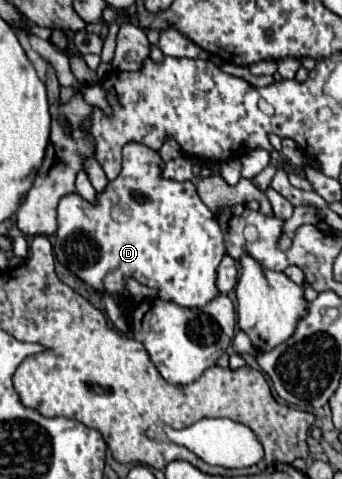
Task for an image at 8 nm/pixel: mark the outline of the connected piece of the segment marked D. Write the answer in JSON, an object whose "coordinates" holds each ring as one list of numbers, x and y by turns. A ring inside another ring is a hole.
{"coordinates":[[135,142,123,146,121,172,115,180,107,184,107,188,121,190,113,192,105,200,105,204,103,192,97,192,95,202,87,202,77,192,65,194,59,200,53,254,93,292,105,292,115,300,131,300,131,294,127,290,127,278,135,278,137,282,159,290,159,298,163,300,173,300,187,308,201,308,221,294,217,290,217,266,227,254,223,244,223,232,215,214,201,202,197,186,189,180,177,182,171,178,163,178,163,168,165,162,161,160,159,152]]}

